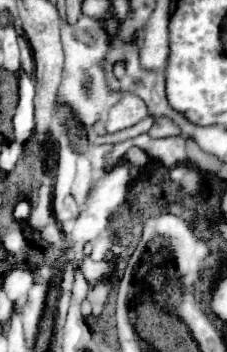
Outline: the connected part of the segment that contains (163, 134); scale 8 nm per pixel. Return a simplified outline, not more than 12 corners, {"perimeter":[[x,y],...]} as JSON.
{"perimeter":[[159,120],[149,130],[151,138],[181,134],[173,122]]}

